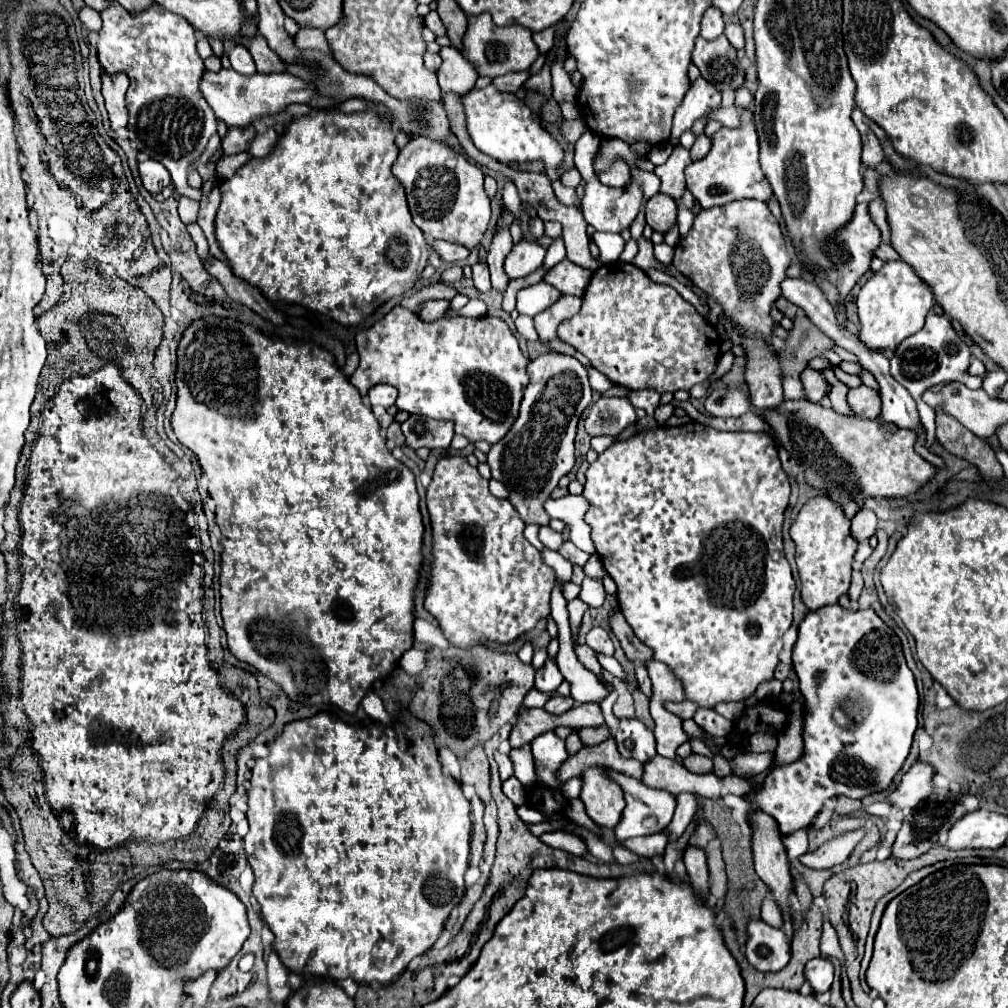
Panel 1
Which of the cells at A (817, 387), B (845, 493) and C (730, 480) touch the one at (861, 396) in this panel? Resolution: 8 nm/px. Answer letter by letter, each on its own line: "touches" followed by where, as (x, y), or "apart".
A: apart
B: touches (864, 417)
C: apart

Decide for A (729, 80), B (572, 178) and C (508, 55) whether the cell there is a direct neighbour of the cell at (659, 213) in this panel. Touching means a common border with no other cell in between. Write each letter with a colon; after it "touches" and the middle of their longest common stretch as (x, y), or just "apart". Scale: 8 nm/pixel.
A: apart
B: apart
C: apart

